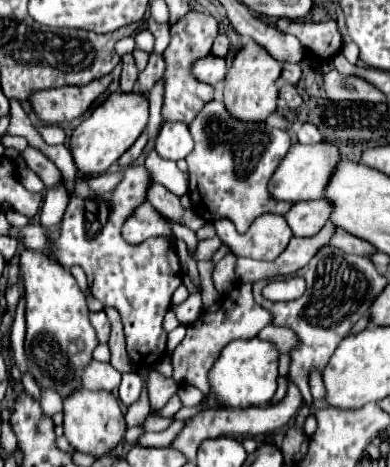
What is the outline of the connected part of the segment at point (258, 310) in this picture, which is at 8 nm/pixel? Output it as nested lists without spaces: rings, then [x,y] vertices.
[[[238,283],[228,295],[222,297],[224,301],[220,303],[220,307],[216,311],[204,311],[194,323],[190,323],[188,333],[184,337],[184,341],[174,349],[172,353],[172,365],[174,365],[174,379],[178,383],[190,383],[194,387],[198,387],[204,395],[210,391],[210,383],[208,383],[208,373],[210,367],[216,363],[218,353],[236,339],[250,339],[256,337],[260,333],[260,329],[264,329],[266,325],[272,323],[270,311],[266,311],[264,307],[260,307],[254,297],[252,297],[252,285],[250,283]]]

